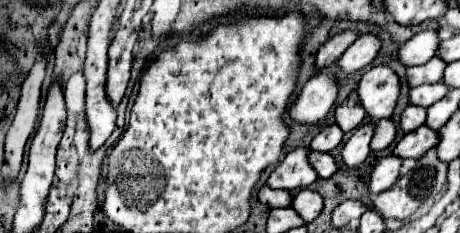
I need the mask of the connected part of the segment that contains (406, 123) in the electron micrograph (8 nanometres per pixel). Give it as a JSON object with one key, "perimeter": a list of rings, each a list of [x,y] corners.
{"perimeter":[[[409,105],[409,107],[403,111],[403,115],[401,115],[401,129],[403,129],[405,133],[415,131],[415,127],[421,127],[421,125],[425,123],[425,119],[427,119],[425,113],[427,113],[425,107]]]}

